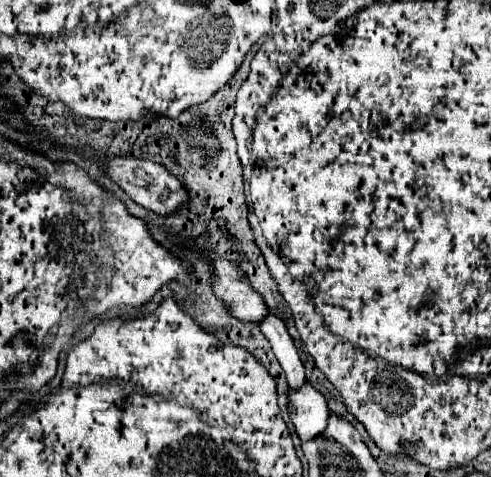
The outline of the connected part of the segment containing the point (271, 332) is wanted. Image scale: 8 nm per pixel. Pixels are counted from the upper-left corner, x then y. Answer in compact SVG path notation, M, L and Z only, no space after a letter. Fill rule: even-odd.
M268 309L268 315L264 319L260 319L258 327L260 327L262 335L270 341L272 351L288 377L288 385L294 389L300 387L304 383L304 365L298 357L296 345L286 329L286 323L272 309Z

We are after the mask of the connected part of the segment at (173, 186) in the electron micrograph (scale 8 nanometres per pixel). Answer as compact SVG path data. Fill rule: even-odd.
M116 159L116 161L110 161L108 165L108 171L106 171L126 193L130 193L130 197L146 207L146 209L152 209L156 213L162 213L162 215L168 215L172 213L178 205L186 203L188 201L188 193L184 191L184 187L180 187L180 181L168 173L164 167L148 161L148 159Z

